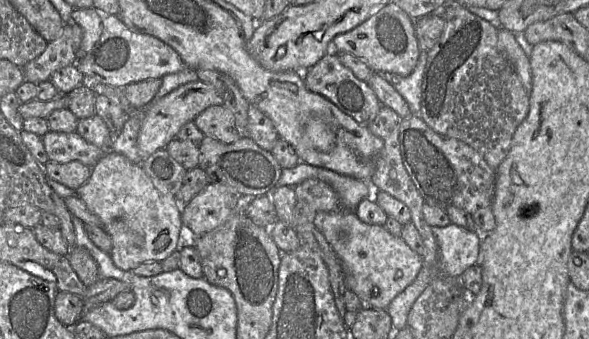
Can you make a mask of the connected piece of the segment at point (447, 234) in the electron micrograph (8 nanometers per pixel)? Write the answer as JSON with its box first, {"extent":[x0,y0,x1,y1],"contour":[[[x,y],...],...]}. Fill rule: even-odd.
{"extent":[432,224,483,278],"contour":[[[454,224],[432,230],[439,248],[441,269],[445,274],[461,278],[467,268],[479,264],[483,237],[478,231],[469,231]]]}

